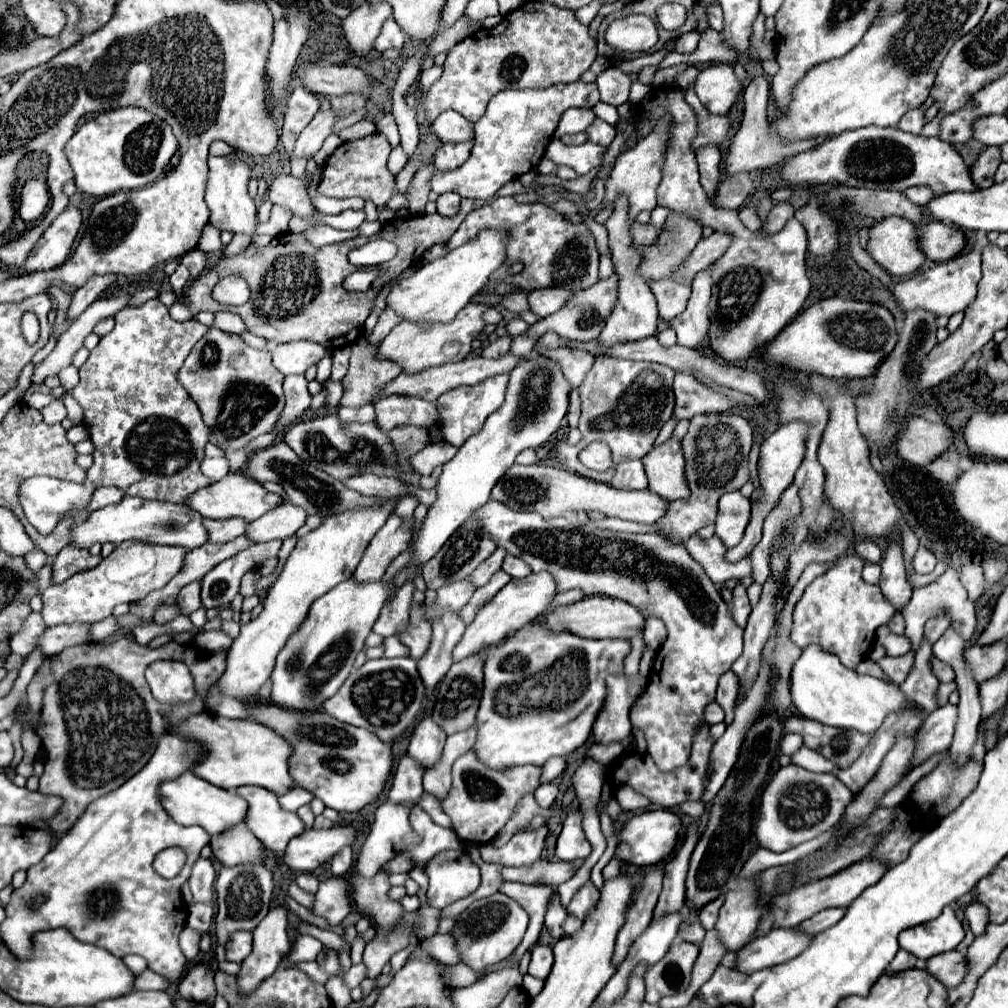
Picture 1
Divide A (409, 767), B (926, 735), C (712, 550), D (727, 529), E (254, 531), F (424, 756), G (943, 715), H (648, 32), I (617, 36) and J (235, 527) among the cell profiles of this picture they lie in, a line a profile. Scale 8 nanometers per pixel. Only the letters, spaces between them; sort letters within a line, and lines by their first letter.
A
B G
C
D
E
F
H I
J

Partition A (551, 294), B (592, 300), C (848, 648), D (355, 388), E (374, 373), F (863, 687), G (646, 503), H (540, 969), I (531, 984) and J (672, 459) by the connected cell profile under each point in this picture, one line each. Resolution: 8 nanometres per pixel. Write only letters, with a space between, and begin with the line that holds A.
A
B
C
D E
F
G
H
I
J

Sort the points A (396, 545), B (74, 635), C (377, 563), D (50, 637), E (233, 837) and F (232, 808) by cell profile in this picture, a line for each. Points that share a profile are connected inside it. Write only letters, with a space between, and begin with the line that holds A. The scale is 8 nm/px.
A C
B D
E
F

